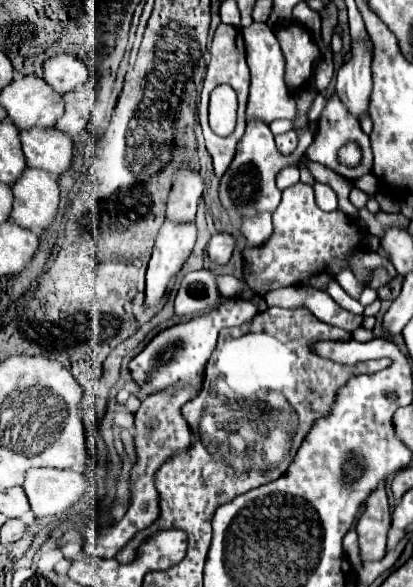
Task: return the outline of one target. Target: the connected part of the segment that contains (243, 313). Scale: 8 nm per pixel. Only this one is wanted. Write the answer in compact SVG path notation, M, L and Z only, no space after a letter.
M234 298L224 304L220 304L214 312L208 312L206 316L194 318L190 322L172 326L164 332L160 332L132 362L130 362L130 372L144 396L154 394L158 390L166 390L178 384L194 384L200 386L200 374L204 372L204 366L216 346L218 332L228 326L240 326L244 322L250 322L252 316L256 314L256 306L248 300Z

